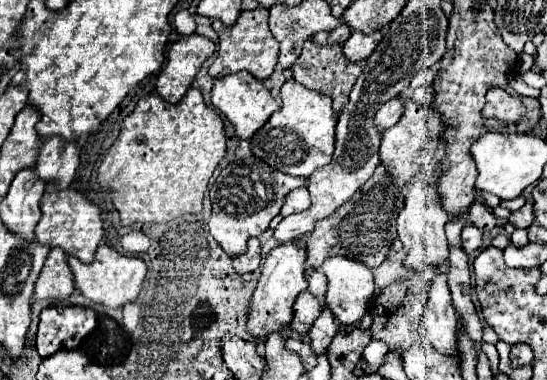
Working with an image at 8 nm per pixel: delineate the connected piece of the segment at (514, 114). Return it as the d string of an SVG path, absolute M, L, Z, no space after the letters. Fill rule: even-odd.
M494 88L486 94L486 104L482 110L484 118L498 118L510 124L518 124L526 114L526 106L518 96L508 94L502 88Z

